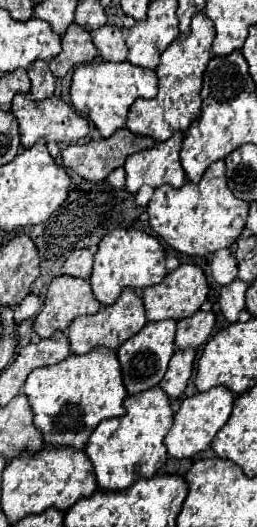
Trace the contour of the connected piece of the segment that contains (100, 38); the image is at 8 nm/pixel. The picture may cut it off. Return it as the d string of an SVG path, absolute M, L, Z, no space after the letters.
M105 25L105 27L97 29L95 35L93 35L93 43L95 43L103 61L123 63L127 59L125 37L123 37L123 31L117 29L117 27Z

